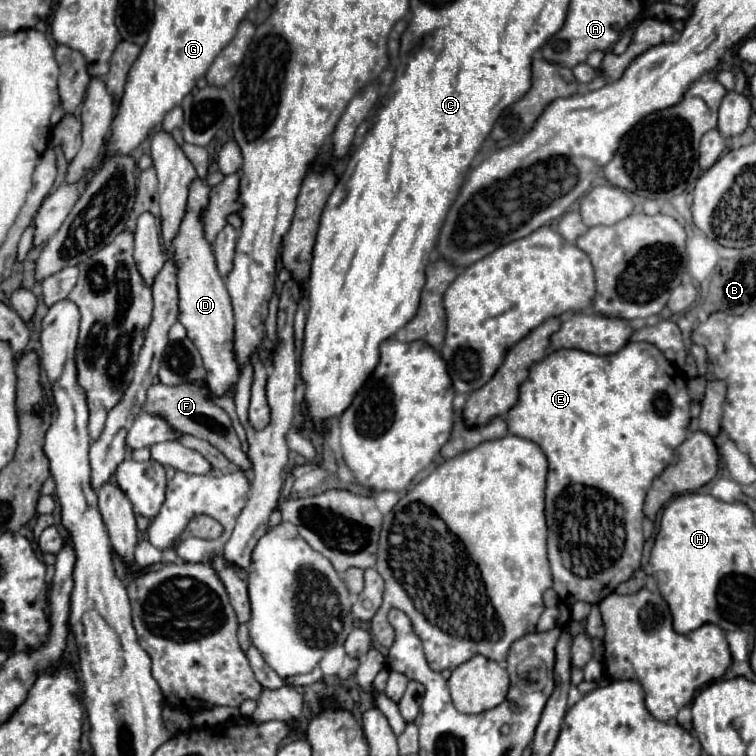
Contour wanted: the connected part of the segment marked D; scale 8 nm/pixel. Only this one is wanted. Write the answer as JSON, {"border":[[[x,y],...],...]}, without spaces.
{"border":[[[195,178],[189,184],[189,198],[183,222],[179,226],[177,236],[171,242],[173,262],[177,268],[177,288],[179,288],[179,322],[187,330],[187,338],[195,344],[203,358],[203,366],[207,370],[207,386],[217,396],[233,396],[231,386],[239,380],[239,366],[233,354],[233,310],[231,298],[227,294],[225,282],[217,272],[213,246],[205,238],[203,212],[209,204],[211,186]]]}

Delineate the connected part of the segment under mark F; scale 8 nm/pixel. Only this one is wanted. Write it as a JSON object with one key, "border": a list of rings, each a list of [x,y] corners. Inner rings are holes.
{"border":[[[157,384],[157,386],[151,386],[149,392],[147,392],[145,410],[153,412],[153,414],[163,414],[163,418],[167,418],[167,422],[171,422],[171,426],[175,426],[183,434],[191,434],[191,436],[197,436],[201,440],[207,440],[217,450],[221,450],[235,466],[239,466],[243,470],[249,470],[251,462],[249,462],[247,454],[241,450],[241,442],[239,442],[239,438],[233,430],[233,424],[231,424],[229,416],[225,414],[225,410],[221,410],[211,400],[207,400],[207,396],[209,396],[209,388],[205,384],[203,386],[165,386],[165,384]]]}

